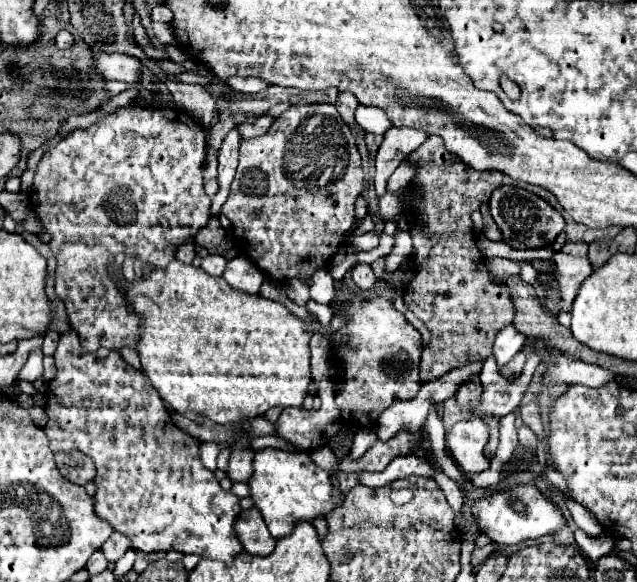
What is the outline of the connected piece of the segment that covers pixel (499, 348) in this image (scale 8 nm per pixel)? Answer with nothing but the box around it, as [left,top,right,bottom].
[494,326,526,368]

